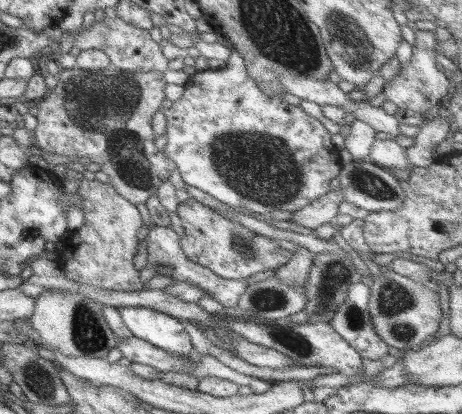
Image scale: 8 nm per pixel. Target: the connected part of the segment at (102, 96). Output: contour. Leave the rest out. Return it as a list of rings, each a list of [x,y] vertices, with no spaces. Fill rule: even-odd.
[[[109,65],[100,71],[88,71],[80,68],[74,69],[60,69],[56,74],[58,84],[56,87],[44,97],[44,100],[38,105],[37,114],[37,126],[32,132],[36,138],[36,146],[40,148],[44,153],[54,153],[54,155],[62,155],[62,157],[78,157],[82,161],[89,161],[100,165],[100,171],[110,177],[109,184],[116,190],[116,193],[127,199],[130,203],[136,205],[137,203],[146,203],[146,200],[157,193],[159,185],[163,184],[163,181],[170,180],[170,174],[176,170],[176,165],[172,163],[171,159],[164,152],[160,152],[154,144],[157,136],[154,134],[152,128],[152,116],[156,111],[162,110],[162,101],[165,99],[164,87],[167,82],[163,79],[163,74],[159,71],[148,72],[127,72],[116,69],[114,66]]]

